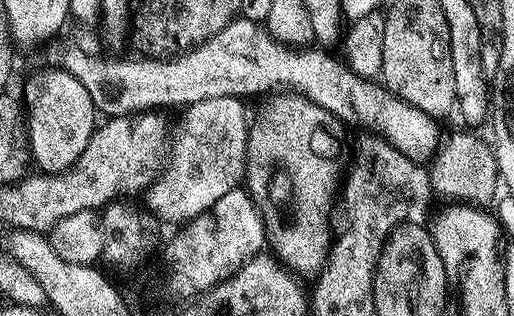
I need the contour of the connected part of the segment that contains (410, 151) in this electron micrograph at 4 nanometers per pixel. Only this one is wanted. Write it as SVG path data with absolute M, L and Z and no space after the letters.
M238 16L234 18L232 22L228 22L228 24L225 27L223 27L222 30L220 30L219 32L215 32L213 35L210 36L210 38L206 38L204 42L196 43L196 45L194 45L192 48L184 52L178 53L176 56L170 57L170 58L173 58L170 60L170 62L161 62L165 60L162 60L160 57L157 57L157 56L140 56L141 58L96 58L95 55L88 54L88 52L85 51L84 48L81 46L69 46L66 48L65 51L62 52L61 62L59 62L59 66L60 66L60 69L67 71L67 73L69 73L71 76L75 76L75 80L79 80L79 84L83 84L83 88L87 88L87 96L91 96L91 100L93 101L94 108L98 110L98 112L100 112L102 115L108 116L109 118L124 118L126 116L137 116L142 112L151 112L151 111L154 111L156 108L161 108L157 106L178 106L178 108L184 108L186 106L190 106L191 104L195 104L199 100L211 100L212 98L218 98L219 96L231 96L232 98L240 98L242 100L245 100L245 99L248 99L247 98L248 94L261 94L260 96L263 96L263 95L266 95L268 92L274 91L276 88L288 88L290 91L305 95L306 98L310 98L311 101L319 104L320 107L327 108L329 112L331 112L334 116L336 116L336 118L341 119L342 122L346 124L352 124L352 122L358 122L359 125L365 126L361 128L368 128L370 131L372 131L372 133L378 134L378 136L380 136L381 138L386 138L387 141L389 141L389 143L391 143L396 150L398 150L399 152L403 152L403 156L407 156L415 164L421 164L421 162L425 162L425 161L426 161L425 163L428 163L430 159L432 159L434 155L437 154L439 150L439 138L437 140L437 126L439 126L438 119L432 118L431 116L427 116L427 112L419 112L419 108L415 108L411 104L407 104L404 100L402 100L402 98L396 98L393 95L393 93L389 89L387 89L384 86L384 84L382 84L380 81L374 80L372 78L364 78L363 76L359 76L358 74L356 74L355 71L350 70L348 65L346 65L346 63L342 61L340 57L338 57L338 59L332 58L332 56L329 55L332 53L330 53L328 49L325 49L325 48L316 48L317 50L309 50L309 49L313 49L313 48L294 48L292 45L286 44L284 42L279 42L277 41L276 38L273 37L272 34L269 33L268 29L266 29L266 27L262 25L262 23L252 22L251 20L247 20L246 18Z

